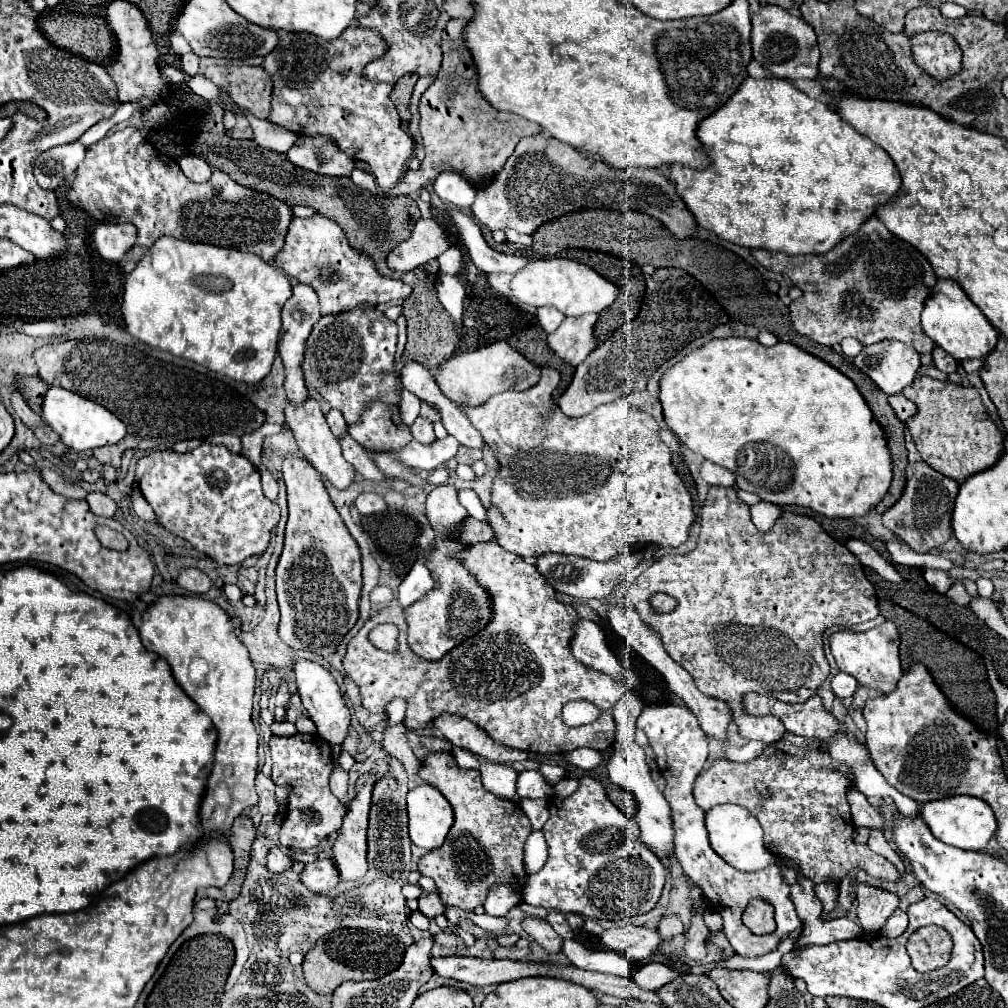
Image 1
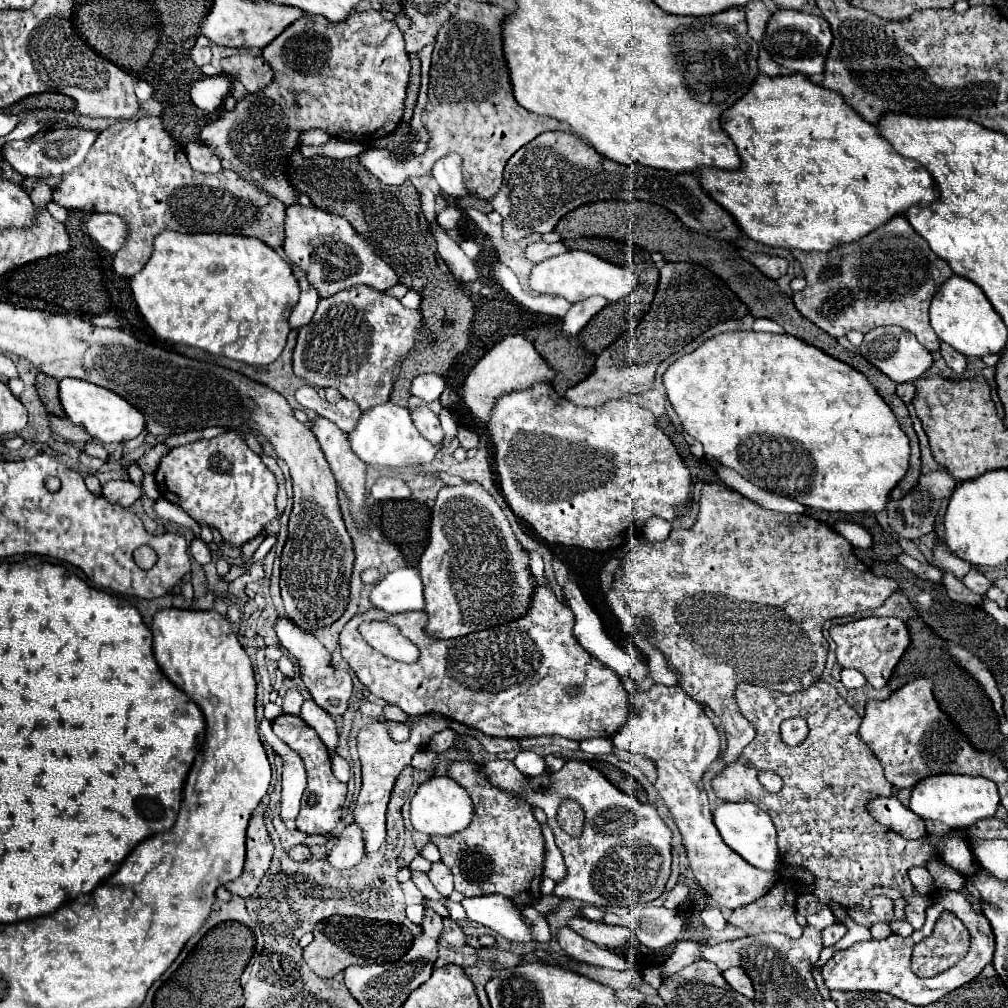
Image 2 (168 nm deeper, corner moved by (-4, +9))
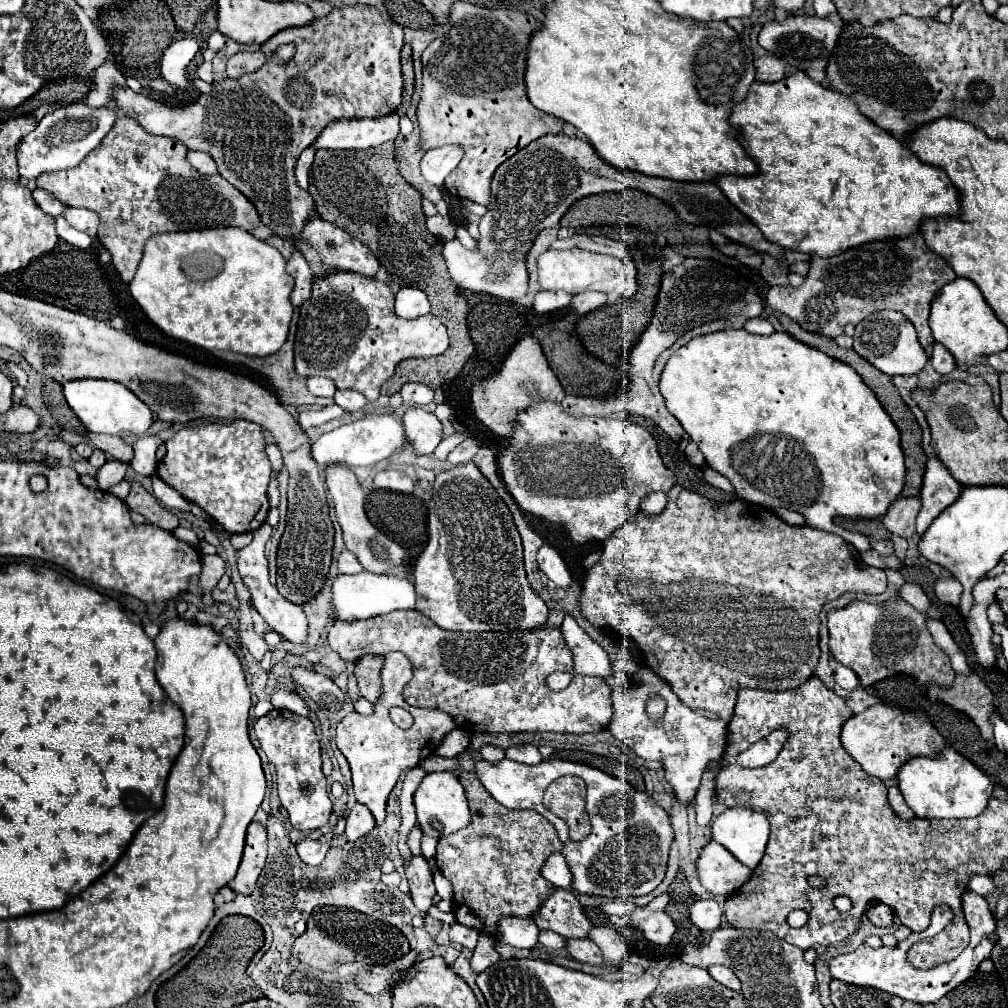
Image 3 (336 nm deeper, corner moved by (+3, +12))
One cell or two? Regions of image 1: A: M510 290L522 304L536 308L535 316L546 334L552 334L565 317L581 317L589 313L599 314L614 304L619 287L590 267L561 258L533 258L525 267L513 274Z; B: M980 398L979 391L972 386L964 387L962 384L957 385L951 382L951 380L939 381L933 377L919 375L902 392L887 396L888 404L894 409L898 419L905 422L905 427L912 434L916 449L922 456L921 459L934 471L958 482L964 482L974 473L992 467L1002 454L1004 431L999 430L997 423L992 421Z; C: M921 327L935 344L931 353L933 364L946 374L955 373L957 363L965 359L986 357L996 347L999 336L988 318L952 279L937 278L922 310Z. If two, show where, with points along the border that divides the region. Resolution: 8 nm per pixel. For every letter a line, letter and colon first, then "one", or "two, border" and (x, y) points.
A: two, border (536, 309), (539, 306), (551, 305), (555, 306), (565, 316)
B: two, border (900, 392), (916, 407), (914, 414), (905, 422)
C: two, border (935, 346), (941, 346), (957, 362)

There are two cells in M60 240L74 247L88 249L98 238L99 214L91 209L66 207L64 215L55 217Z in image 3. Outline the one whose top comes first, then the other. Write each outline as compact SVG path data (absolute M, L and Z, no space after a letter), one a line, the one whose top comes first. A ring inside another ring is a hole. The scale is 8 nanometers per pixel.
M66 207L64 217L71 227L87 233L89 237L97 241L100 218L95 211L87 208Z
M59 215L55 217L57 234L60 237L60 240L65 241L74 247L79 247L81 249L88 249L89 246L92 246L95 243L92 237L89 237L87 233L83 231L78 231L69 225L64 215Z

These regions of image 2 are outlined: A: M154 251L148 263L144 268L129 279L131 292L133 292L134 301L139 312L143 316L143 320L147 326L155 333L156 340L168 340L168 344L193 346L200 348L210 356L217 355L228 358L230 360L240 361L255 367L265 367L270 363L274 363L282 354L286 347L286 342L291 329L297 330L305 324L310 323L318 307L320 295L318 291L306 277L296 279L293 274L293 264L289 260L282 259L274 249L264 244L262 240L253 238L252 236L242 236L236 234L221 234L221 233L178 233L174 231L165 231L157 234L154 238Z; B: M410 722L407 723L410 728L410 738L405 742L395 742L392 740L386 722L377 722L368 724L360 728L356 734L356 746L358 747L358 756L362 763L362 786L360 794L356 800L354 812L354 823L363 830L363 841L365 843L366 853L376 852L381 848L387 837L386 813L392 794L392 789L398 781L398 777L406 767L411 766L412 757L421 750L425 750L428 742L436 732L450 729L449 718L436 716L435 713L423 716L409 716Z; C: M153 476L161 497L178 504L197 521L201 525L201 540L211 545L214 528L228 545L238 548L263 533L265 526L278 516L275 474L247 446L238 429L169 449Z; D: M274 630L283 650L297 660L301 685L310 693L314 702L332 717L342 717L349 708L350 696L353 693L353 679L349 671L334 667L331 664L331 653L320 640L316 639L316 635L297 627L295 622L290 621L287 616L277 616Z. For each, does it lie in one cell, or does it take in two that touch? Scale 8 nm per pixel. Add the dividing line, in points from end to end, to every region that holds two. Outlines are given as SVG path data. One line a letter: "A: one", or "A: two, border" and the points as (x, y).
A: two, border (298, 280), (299, 296), (288, 316), (291, 328)
B: one
C: one
D: one

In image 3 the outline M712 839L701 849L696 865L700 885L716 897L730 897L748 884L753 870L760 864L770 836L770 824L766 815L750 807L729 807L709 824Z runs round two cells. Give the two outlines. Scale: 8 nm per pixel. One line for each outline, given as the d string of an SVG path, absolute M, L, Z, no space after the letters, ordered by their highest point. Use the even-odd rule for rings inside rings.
M729 807L709 824L712 839L723 845L732 857L754 870L760 864L770 836L766 815L750 807Z
M711 839L701 849L696 865L700 885L716 897L730 897L748 884L753 870L743 865L723 845Z

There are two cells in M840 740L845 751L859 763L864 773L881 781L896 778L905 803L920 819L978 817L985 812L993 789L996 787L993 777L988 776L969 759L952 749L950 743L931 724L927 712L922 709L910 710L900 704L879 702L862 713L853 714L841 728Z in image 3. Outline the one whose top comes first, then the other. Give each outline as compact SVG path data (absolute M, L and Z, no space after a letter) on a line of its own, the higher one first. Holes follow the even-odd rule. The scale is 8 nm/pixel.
M879 702L865 709L862 713L853 714L841 728L840 740L845 751L859 763L863 772L872 775L872 777L877 777L881 781L897 778L898 773L900 773L899 769L911 758L929 757L937 759L944 749L952 748L950 743L931 724L931 720L925 710L910 710L900 704L886 702Z
M947 748L939 758L915 757L903 764L897 775L899 790L907 806L920 819L968 819L985 812L996 782L955 749Z

